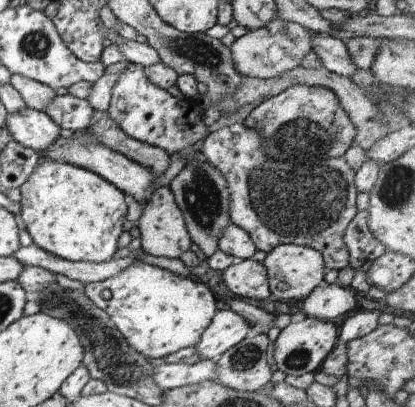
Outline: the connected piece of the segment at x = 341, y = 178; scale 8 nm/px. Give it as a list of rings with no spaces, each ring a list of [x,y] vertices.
[[[235,123],[231,126],[219,128],[219,130],[211,132],[209,137],[205,139],[203,147],[201,147],[201,152],[203,157],[217,169],[223,173],[225,181],[227,181],[227,187],[229,188],[229,213],[230,221],[245,230],[251,237],[253,243],[259,251],[265,251],[269,253],[273,251],[275,247],[281,244],[299,244],[302,246],[309,246],[313,249],[319,250],[324,259],[326,270],[336,269],[341,271],[345,269],[347,265],[350,265],[349,261],[349,251],[343,241],[343,233],[345,228],[349,225],[349,222],[355,217],[358,212],[356,206],[356,197],[358,196],[358,191],[354,182],[355,171],[345,162],[343,158],[331,158],[331,159],[320,159],[320,155],[315,155],[315,151],[289,151],[285,149],[283,153],[275,153],[279,149],[273,149],[273,157],[269,159],[261,149],[261,132],[253,129],[253,127],[245,127],[244,123]]]

